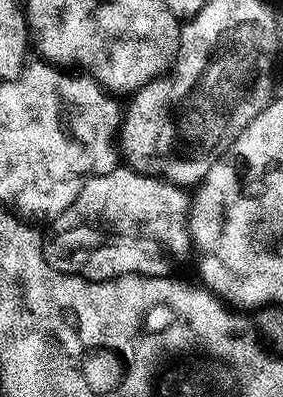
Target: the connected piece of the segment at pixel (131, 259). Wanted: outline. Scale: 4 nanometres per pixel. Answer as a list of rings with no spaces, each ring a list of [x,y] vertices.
[[[119,164],[112,172],[87,178],[72,204],[68,204],[49,223],[50,229],[45,231],[44,237],[54,240],[54,248],[58,252],[62,248],[76,248],[76,254],[100,256],[100,276],[96,276],[96,282],[102,282],[102,276],[118,278],[122,274],[144,274],[147,278],[170,276],[192,254],[190,200],[191,195],[176,183],[168,182],[161,176],[143,174],[126,164]]]

